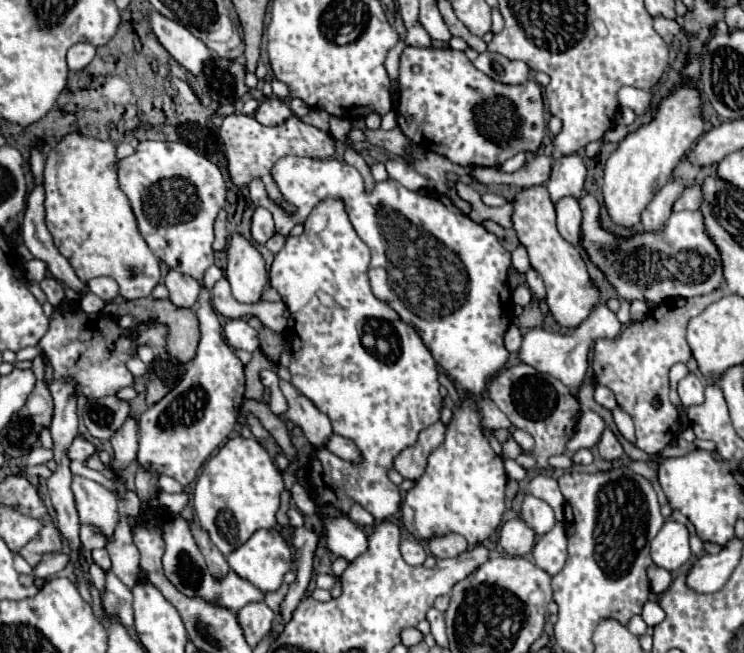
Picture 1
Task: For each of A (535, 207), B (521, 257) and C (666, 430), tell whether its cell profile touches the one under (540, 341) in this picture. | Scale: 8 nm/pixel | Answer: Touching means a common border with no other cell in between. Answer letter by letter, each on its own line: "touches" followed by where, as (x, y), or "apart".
A: touches (585, 319)
B: apart
C: touches (610, 337)

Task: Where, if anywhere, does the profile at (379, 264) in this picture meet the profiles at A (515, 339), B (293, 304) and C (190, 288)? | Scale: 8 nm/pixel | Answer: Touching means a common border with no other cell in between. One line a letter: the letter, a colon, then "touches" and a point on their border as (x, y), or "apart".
A: touches (503, 337)
B: touches (369, 280)
C: apart

